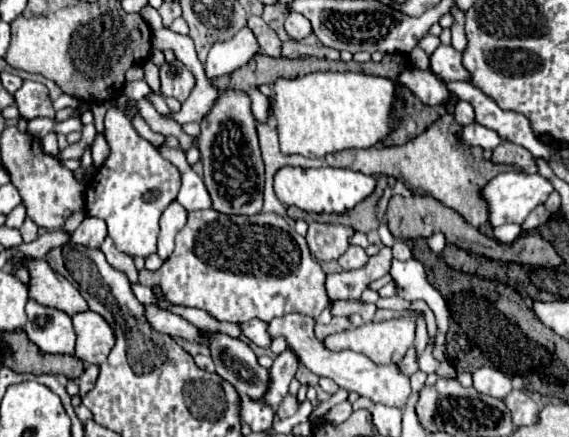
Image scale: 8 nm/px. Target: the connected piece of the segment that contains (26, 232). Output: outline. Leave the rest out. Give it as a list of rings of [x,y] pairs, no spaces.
[[[25,219],[25,223],[21,225],[21,229],[19,229],[19,233],[21,233],[21,237],[23,237],[23,243],[29,243],[29,241],[35,241],[37,239],[37,225],[31,221],[31,219]]]

